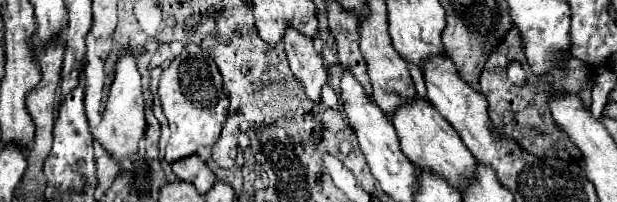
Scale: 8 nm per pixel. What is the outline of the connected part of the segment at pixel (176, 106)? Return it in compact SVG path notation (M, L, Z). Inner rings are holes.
M187 44L183 52L163 70L159 80L159 100L171 126L171 138L165 150L165 160L169 164L195 154L201 146L213 146L217 142L229 110L229 100L223 94L221 74L213 58L197 44ZM181 94L187 94L189 98L189 116L187 102L181 102Z

